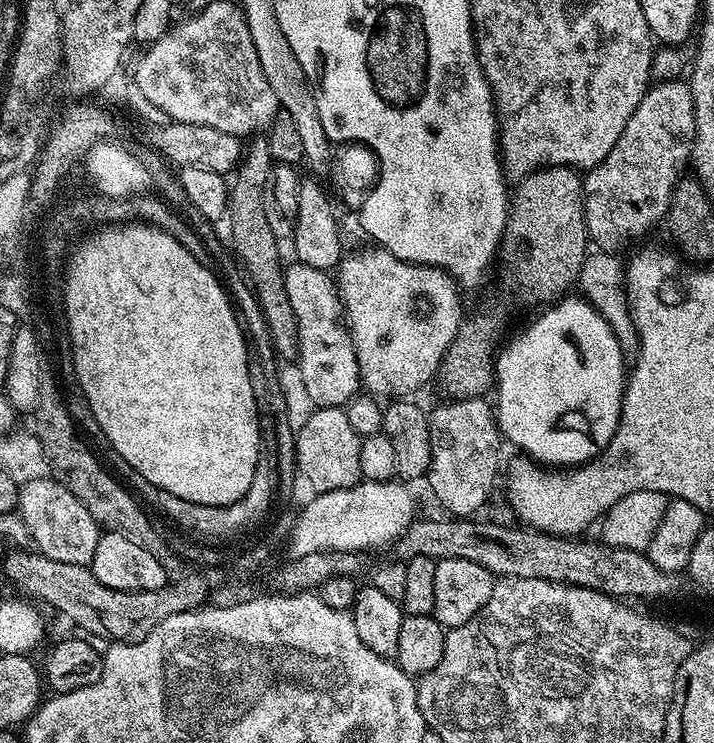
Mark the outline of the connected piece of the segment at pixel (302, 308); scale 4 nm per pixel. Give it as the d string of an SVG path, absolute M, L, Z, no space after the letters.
M299 262L289 263L284 269L287 297L294 306L294 316L299 328L300 380L304 383L305 394L313 400L316 408L338 408L347 405L362 388L356 350L342 315L338 284L330 277L328 272Z

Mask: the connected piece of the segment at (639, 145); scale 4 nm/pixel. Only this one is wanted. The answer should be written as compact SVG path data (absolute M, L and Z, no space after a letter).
M678 78L657 81L645 91L613 149L602 162L587 169L583 177L588 235L595 245L598 244L599 251L617 251L616 248L624 242L646 233L658 220L665 219L672 200L673 186L682 174L680 170L686 170L691 161L695 133L696 111L687 81Z

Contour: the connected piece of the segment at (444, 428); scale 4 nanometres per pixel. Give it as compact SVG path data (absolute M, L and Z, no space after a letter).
M469 398L466 400L449 399L448 404L440 404L431 409L428 417L430 426L430 442L432 457L426 477L426 484L432 487L436 500L445 508L447 515L452 518L472 518L488 500L492 487L496 484L496 471L500 468L500 425L496 422L496 414L491 403L484 398Z

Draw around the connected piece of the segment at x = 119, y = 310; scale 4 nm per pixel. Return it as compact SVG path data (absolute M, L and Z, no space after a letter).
M128 222L123 226L125 228L100 228L76 244L76 263L72 264L72 274L68 279L68 336L71 340L76 382L80 384L82 394L109 445L147 482L152 482L154 486L169 491L178 498L204 506L222 507L238 503L250 488L262 453L260 412L256 408L254 386L250 386L250 344L245 329L240 329L236 312L232 309L219 278L215 276L216 272L200 262L197 253L179 235L173 234L167 227L153 226L147 222Z

